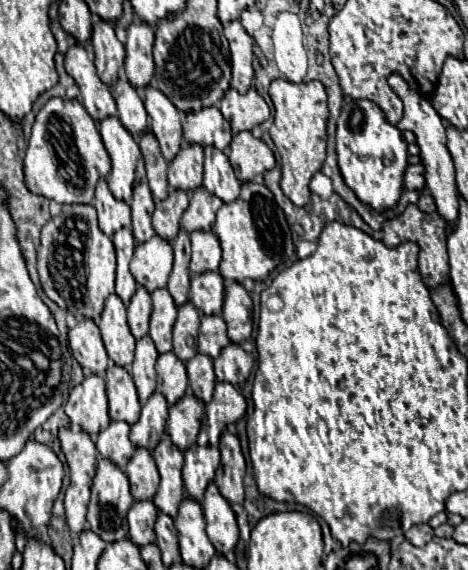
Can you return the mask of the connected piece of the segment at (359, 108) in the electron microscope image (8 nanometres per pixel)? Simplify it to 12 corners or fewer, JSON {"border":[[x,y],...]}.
{"border":[[343,99],[345,183],[377,211],[397,205],[403,131],[369,99]]}

